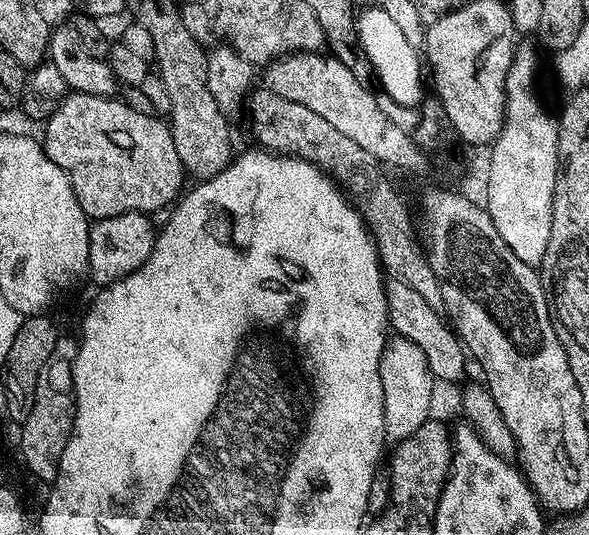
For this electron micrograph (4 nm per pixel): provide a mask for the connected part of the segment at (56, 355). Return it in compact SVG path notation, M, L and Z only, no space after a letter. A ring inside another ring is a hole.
M57 337L46 364L42 364L42 372L38 372L38 384L34 388L34 408L30 408L30 416L26 416L19 427L20 454L24 457L24 466L38 481L45 484L56 481L60 457L70 440L72 425L76 419L76 389L72 365L76 359L78 342L75 337L72 338Z

